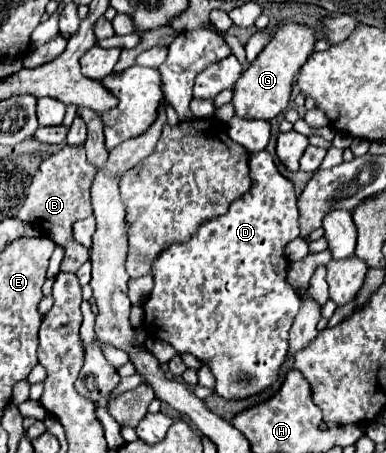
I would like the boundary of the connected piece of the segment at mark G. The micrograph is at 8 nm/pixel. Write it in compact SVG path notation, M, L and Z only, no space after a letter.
M290 23L278 29L278 33L272 37L272 41L262 49L262 53L254 59L254 63L240 75L240 79L234 85L234 115L246 121L252 119L264 119L270 121L276 115L284 113L290 101L292 85L296 79L296 73L306 63L314 49L314 31L306 25Z

